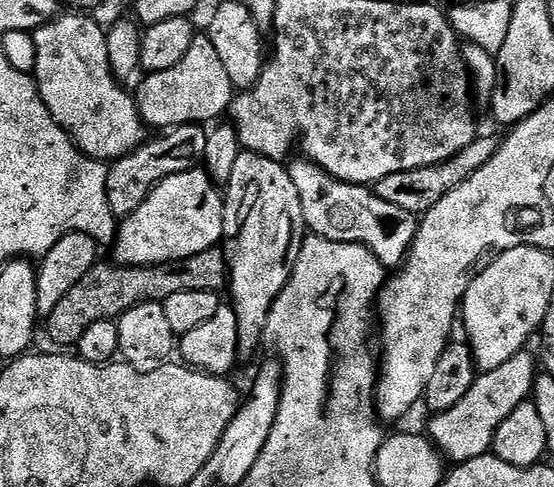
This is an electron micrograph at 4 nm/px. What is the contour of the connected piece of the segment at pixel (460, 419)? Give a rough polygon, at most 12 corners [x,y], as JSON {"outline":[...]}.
{"outline":[[525,351],[480,373],[466,399],[426,430],[449,462],[485,456],[532,396]]}

